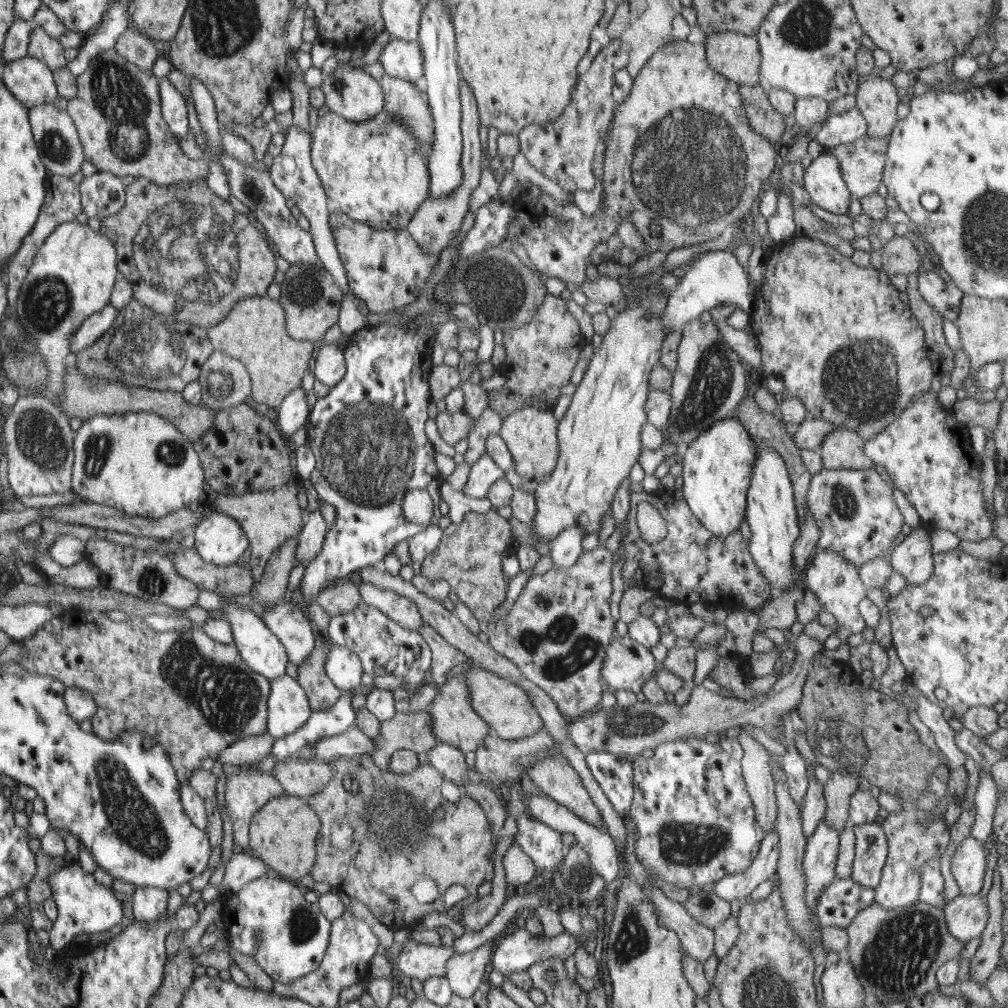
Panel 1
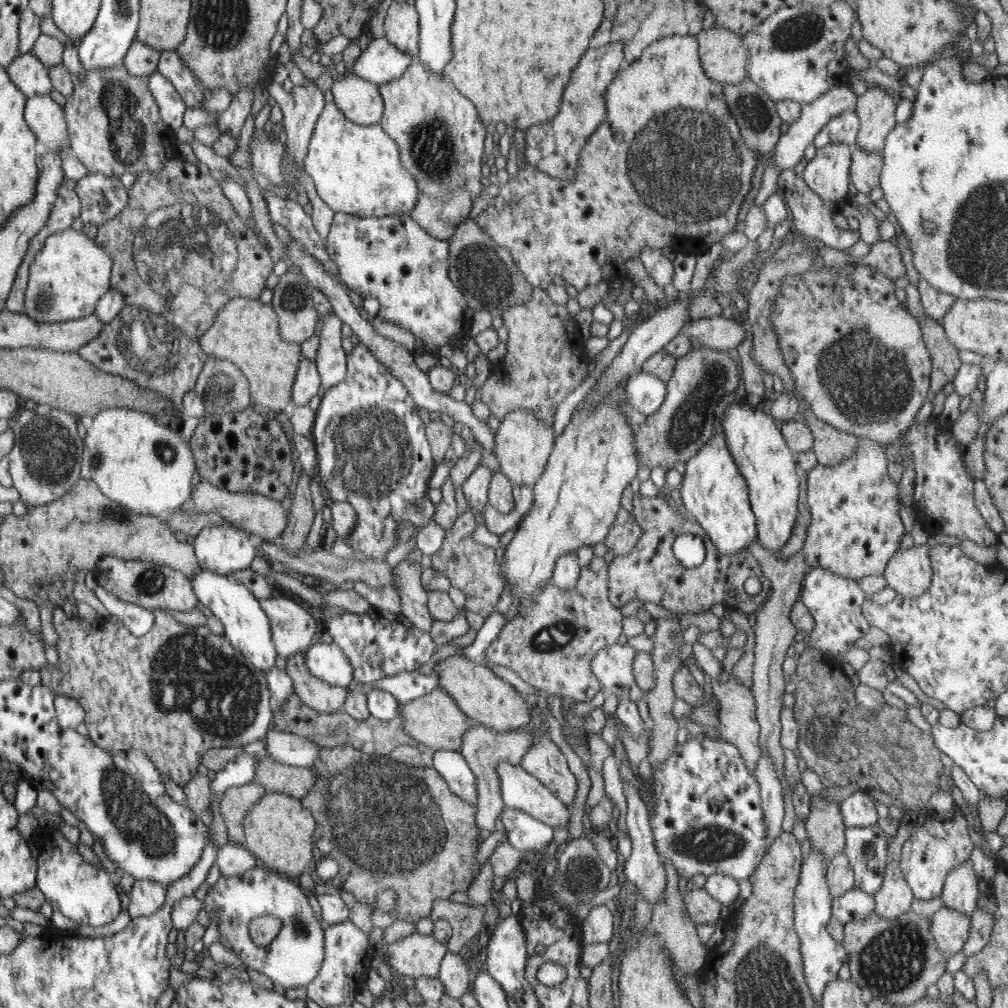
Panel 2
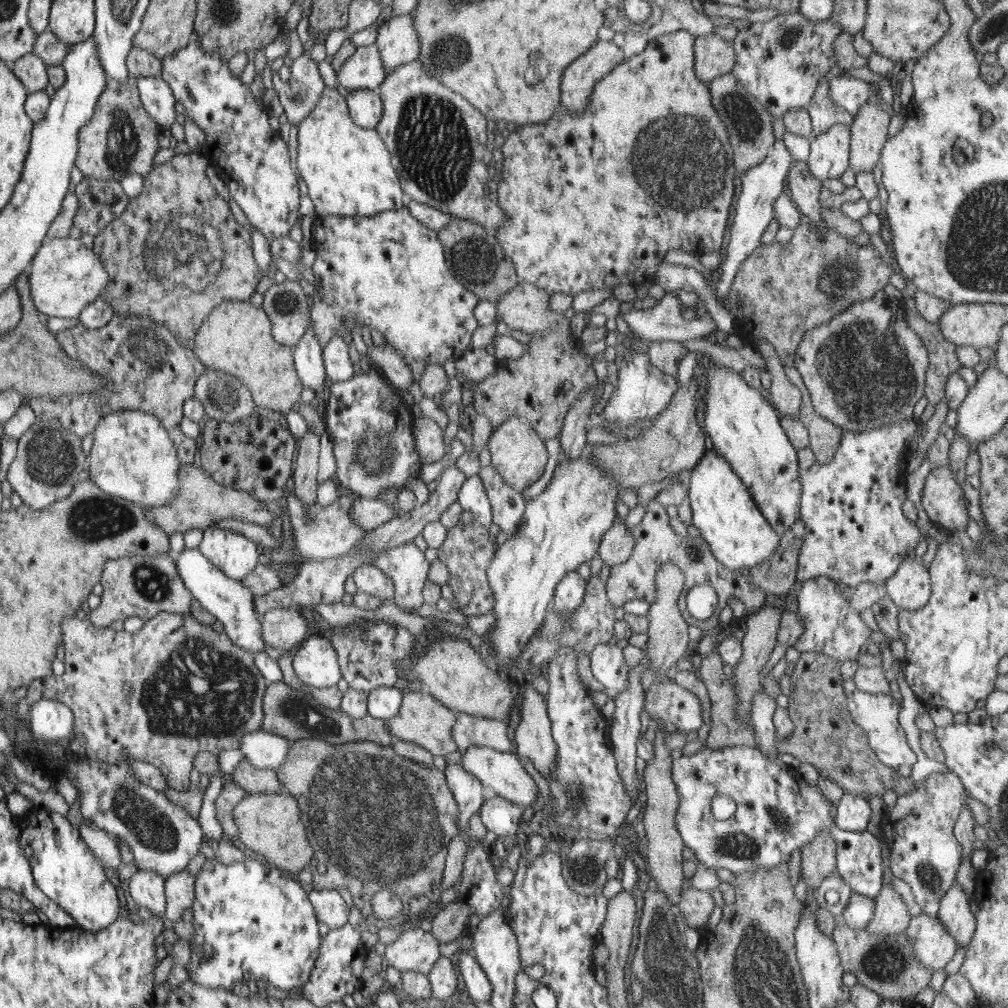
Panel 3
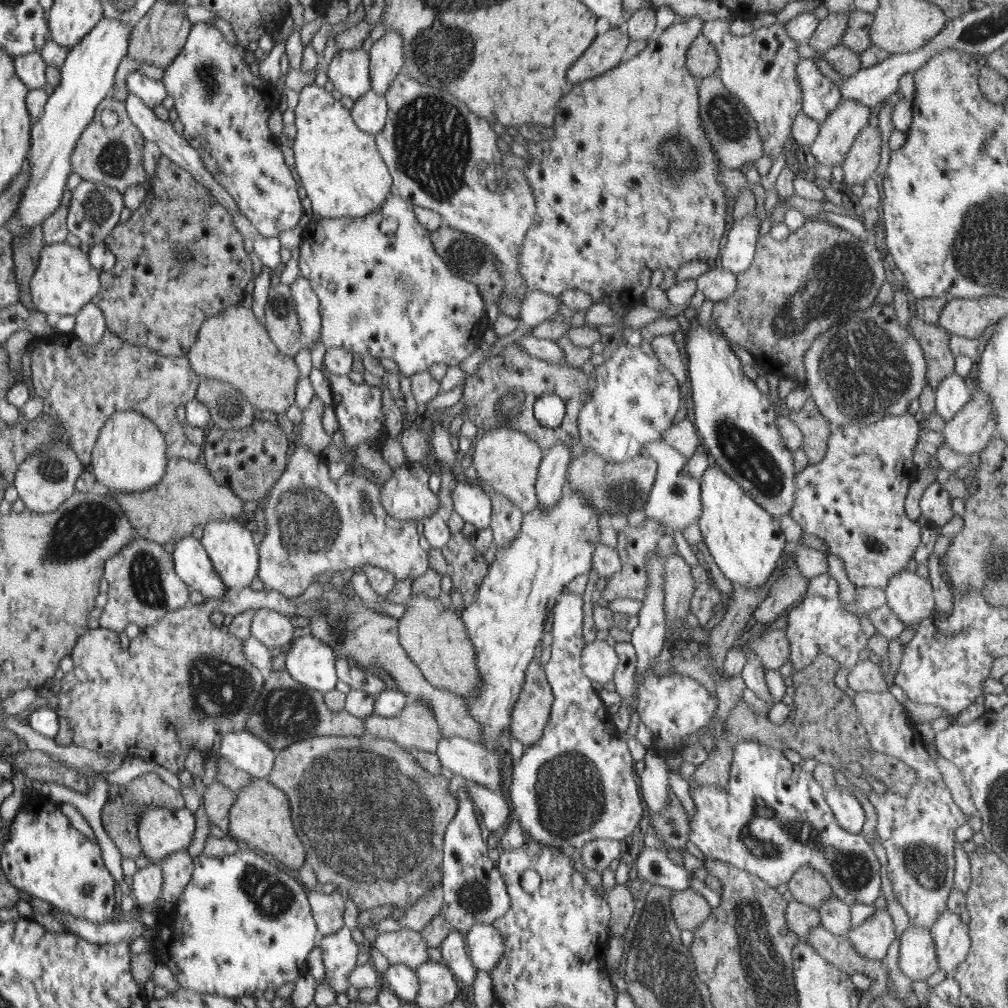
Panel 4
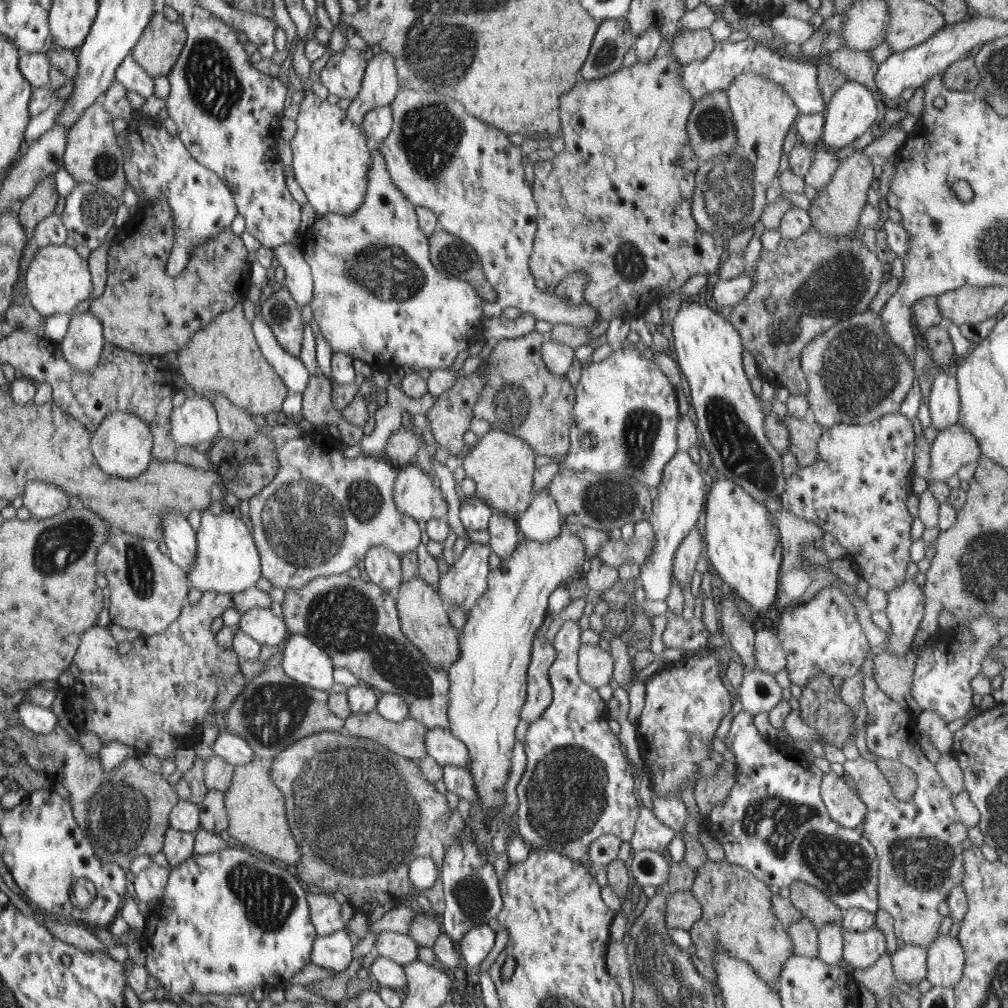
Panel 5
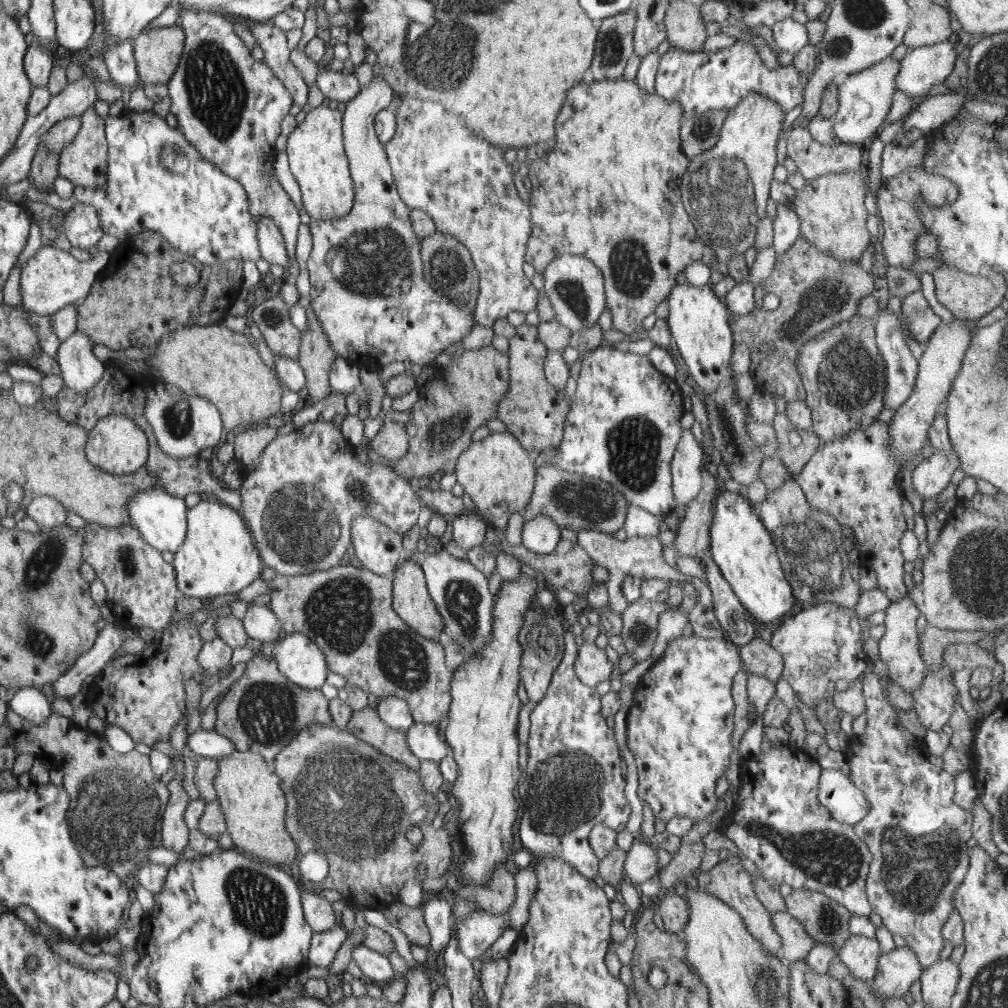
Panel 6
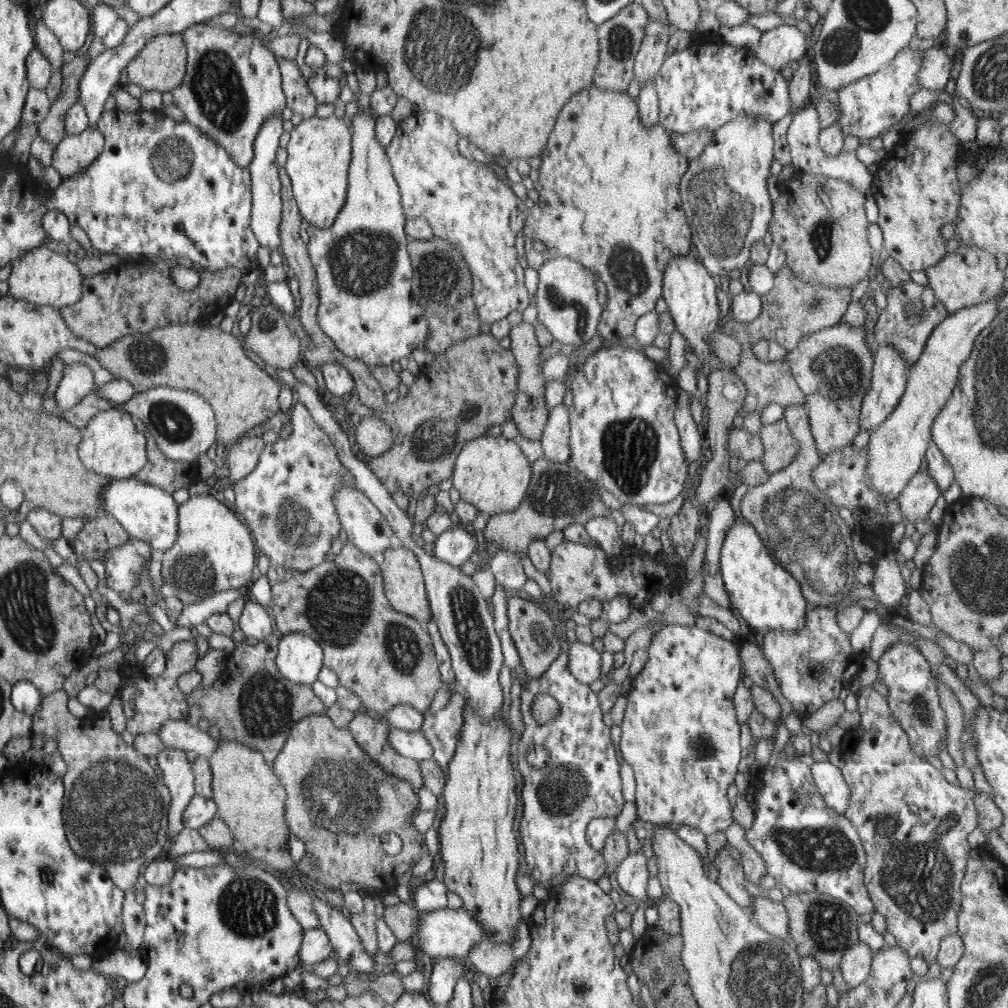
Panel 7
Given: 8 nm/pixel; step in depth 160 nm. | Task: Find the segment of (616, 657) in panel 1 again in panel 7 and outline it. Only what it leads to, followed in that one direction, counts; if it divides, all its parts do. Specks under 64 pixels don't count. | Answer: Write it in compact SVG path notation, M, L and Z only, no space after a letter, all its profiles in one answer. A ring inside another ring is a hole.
M575 641L567 651L568 666L571 673L582 683L590 685L602 678L600 674L600 652L591 644Z

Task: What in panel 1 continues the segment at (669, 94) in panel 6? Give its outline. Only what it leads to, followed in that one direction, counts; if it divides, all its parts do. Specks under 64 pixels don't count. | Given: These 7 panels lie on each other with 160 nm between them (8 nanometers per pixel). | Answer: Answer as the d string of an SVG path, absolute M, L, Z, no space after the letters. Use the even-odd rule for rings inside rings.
M853 107L840 114L832 113L817 131L815 140L826 148L852 143L866 134L865 118L857 107Z

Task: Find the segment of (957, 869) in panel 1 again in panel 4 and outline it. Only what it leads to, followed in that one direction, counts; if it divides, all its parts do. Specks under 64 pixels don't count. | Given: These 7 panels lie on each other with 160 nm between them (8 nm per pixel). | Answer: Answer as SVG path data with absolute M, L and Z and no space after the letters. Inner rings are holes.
M946 909L930 931L937 948L939 970L943 970L946 976L954 976L970 950L969 925L962 923L960 915Z

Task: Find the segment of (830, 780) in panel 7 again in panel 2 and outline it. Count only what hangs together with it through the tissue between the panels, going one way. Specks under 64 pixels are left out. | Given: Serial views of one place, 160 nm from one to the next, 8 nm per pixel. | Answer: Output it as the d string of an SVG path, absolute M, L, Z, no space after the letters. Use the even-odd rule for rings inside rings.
M868 791L855 792L840 803L846 828L876 826L879 819Z

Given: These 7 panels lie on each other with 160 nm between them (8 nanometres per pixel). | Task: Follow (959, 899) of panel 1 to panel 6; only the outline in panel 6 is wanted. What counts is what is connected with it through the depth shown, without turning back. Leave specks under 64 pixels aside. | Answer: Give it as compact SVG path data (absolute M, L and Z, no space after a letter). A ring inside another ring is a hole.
M895 947L881 953L877 973L868 985L875 995L905 998L912 983L921 977L923 969L910 947Z

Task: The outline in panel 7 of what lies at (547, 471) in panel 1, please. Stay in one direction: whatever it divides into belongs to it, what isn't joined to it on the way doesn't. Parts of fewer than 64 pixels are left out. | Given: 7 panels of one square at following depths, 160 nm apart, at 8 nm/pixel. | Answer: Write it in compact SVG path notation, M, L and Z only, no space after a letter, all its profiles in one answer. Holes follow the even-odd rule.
M489 434L469 440L458 453L451 477L462 501L492 516L516 510L526 496L532 480L531 463L517 440L492 437Z

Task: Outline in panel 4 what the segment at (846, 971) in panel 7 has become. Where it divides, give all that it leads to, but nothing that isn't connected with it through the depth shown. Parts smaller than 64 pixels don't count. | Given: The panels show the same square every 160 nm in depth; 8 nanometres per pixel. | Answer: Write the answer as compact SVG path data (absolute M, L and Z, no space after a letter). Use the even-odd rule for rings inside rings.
M875 909L870 918L860 926L851 927L846 935L860 956L883 960L895 938L894 922L887 909Z

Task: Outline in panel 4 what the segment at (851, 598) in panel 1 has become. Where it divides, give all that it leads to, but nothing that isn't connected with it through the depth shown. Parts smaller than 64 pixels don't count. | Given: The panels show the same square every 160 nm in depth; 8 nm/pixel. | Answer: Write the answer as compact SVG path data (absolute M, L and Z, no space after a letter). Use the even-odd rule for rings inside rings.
M829 573L809 579L807 595L798 606L788 610L786 636L788 637L789 661L793 671L806 668L819 655L833 658L843 668L853 668L859 661L860 650L868 646L868 637L862 631L860 619L855 611L844 607L838 597L838 583Z

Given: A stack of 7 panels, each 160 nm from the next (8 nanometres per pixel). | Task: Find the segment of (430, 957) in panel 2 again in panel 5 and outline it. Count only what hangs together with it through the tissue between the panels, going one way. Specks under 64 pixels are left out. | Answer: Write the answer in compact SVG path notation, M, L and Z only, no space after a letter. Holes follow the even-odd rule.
M384 931L377 934L374 951L404 966L418 959L418 945L414 939L404 933Z

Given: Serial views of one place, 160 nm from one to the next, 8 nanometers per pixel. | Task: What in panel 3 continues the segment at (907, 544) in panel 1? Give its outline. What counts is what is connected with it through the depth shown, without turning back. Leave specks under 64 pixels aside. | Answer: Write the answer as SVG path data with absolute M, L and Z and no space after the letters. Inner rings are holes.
M907 557L885 583L887 595L904 610L918 610L926 606L931 595L931 578L921 559Z

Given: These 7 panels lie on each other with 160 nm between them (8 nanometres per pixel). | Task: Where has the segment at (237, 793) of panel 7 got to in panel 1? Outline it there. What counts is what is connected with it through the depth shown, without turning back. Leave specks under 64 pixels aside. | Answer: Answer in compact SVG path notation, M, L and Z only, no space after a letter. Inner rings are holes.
M285 794L276 797L252 819L247 850L282 878L301 880L302 876L310 874L310 868L316 862L316 832L321 830L318 817L307 800Z

